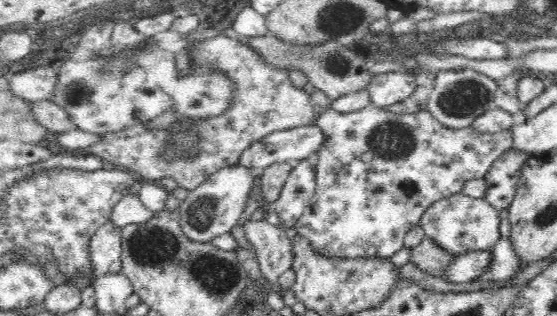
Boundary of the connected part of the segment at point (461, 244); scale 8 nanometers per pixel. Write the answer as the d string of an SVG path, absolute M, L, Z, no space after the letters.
M459 193L433 203L422 215L419 224L425 236L456 256L473 250L490 250L500 239L499 221L499 212L484 198L472 199Z

